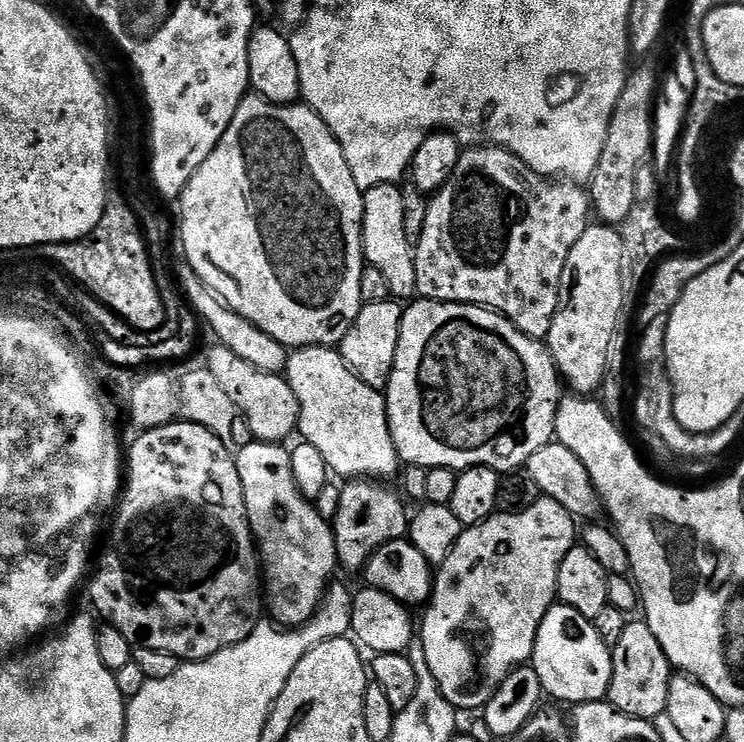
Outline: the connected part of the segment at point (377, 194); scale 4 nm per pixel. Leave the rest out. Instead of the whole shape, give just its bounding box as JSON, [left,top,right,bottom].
[364,184,417,302]

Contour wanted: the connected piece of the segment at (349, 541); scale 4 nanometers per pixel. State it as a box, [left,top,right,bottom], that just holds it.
[331,478,410,573]

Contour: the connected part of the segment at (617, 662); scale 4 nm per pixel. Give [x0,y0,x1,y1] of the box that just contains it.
[606,619,674,721]

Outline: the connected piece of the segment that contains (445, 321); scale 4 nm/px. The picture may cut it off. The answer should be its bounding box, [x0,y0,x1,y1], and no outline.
[386,298,562,472]

